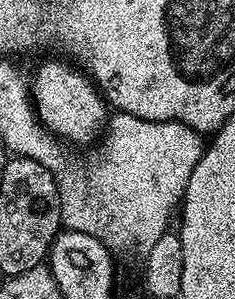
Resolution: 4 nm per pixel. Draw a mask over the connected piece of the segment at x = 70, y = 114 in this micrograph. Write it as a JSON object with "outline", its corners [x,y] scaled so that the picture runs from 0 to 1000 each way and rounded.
{"outline":[[[238,197],[179,214],[157,231],[153,254],[145,247],[132,254],[128,301],[153,388],[187,415],[191,438],[260,468],[404,482],[417,455],[447,435],[468,361],[443,341],[443,321],[409,301],[409,281],[353,237],[328,231],[302,207]]]}

